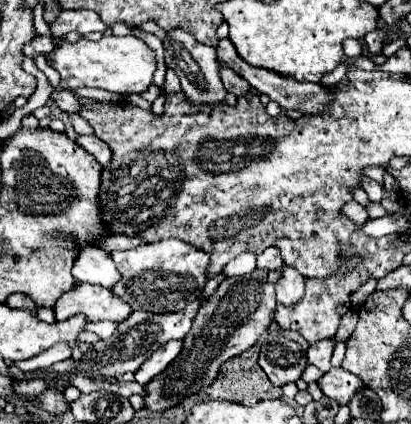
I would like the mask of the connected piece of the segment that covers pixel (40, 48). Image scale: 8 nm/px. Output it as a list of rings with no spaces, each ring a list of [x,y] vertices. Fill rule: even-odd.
[[[35,36],[33,42],[29,42],[29,44],[25,46],[23,54],[29,56],[29,58],[33,58],[33,56],[37,56],[37,54],[47,54],[47,52],[51,52],[53,48],[55,48],[55,46],[51,44],[51,38],[47,38],[47,36]]]

